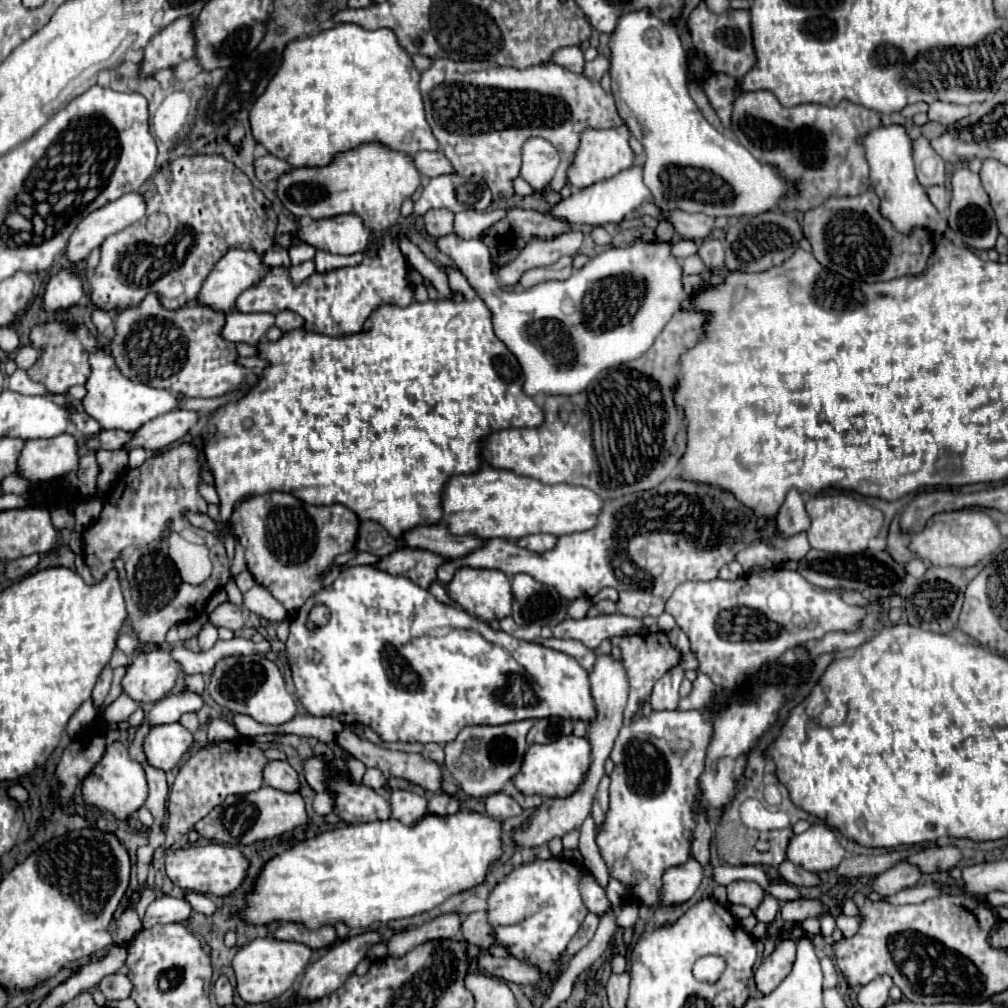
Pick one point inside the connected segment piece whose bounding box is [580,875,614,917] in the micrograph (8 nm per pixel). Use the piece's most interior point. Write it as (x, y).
(595, 899)

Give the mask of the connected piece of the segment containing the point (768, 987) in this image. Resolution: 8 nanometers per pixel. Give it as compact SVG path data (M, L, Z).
M782 939L774 949L774 953L760 963L754 975L760 993L770 995L782 983L782 979L792 969L794 953L796 953L796 943L792 939Z

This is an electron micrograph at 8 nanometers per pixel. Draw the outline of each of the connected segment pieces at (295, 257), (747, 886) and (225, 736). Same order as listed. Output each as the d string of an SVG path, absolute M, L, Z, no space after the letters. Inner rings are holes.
M300 243L300 245L290 247L288 253L290 253L290 261L292 261L292 265L300 265L300 263L304 263L304 261L308 261L308 259L314 257L316 247L312 247L312 245L308 245L308 243Z
M734 881L728 887L728 901L730 903L740 903L750 907L752 911L762 903L764 899L764 891L758 883L754 881Z
M214 719L208 725L208 741L210 743L222 743L222 741L234 741L238 735L234 735L232 725L226 719Z

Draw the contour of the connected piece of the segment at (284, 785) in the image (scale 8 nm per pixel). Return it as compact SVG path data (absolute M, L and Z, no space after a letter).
M278 759L268 761L262 771L262 777L264 777L264 785L280 789L280 791L292 793L292 791L300 789L298 773L286 761L278 761Z

